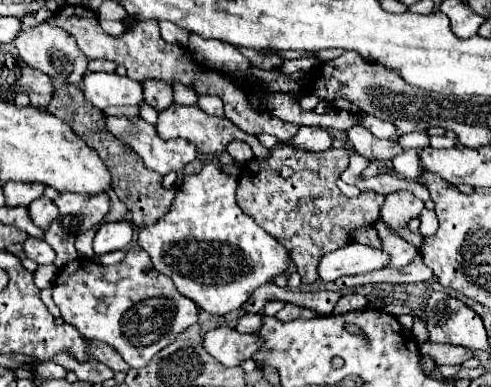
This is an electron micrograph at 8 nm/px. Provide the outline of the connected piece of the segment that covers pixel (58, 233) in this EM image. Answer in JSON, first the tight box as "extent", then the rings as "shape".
{"extent":[44,192,110,268],"shape":[[[60,192],[60,196],[54,200],[54,204],[58,206],[60,214],[58,214],[58,218],[54,218],[54,222],[44,230],[44,242],[50,244],[50,248],[56,252],[54,264],[56,264],[58,268],[62,268],[64,264],[68,264],[68,262],[72,262],[72,260],[78,258],[78,252],[76,252],[76,248],[74,248],[76,238],[78,238],[82,232],[86,232],[86,230],[98,226],[98,224],[104,220],[104,216],[106,216],[108,210],[110,210],[110,198],[108,198],[108,194],[84,196],[84,194],[66,194],[66,192]]]}

